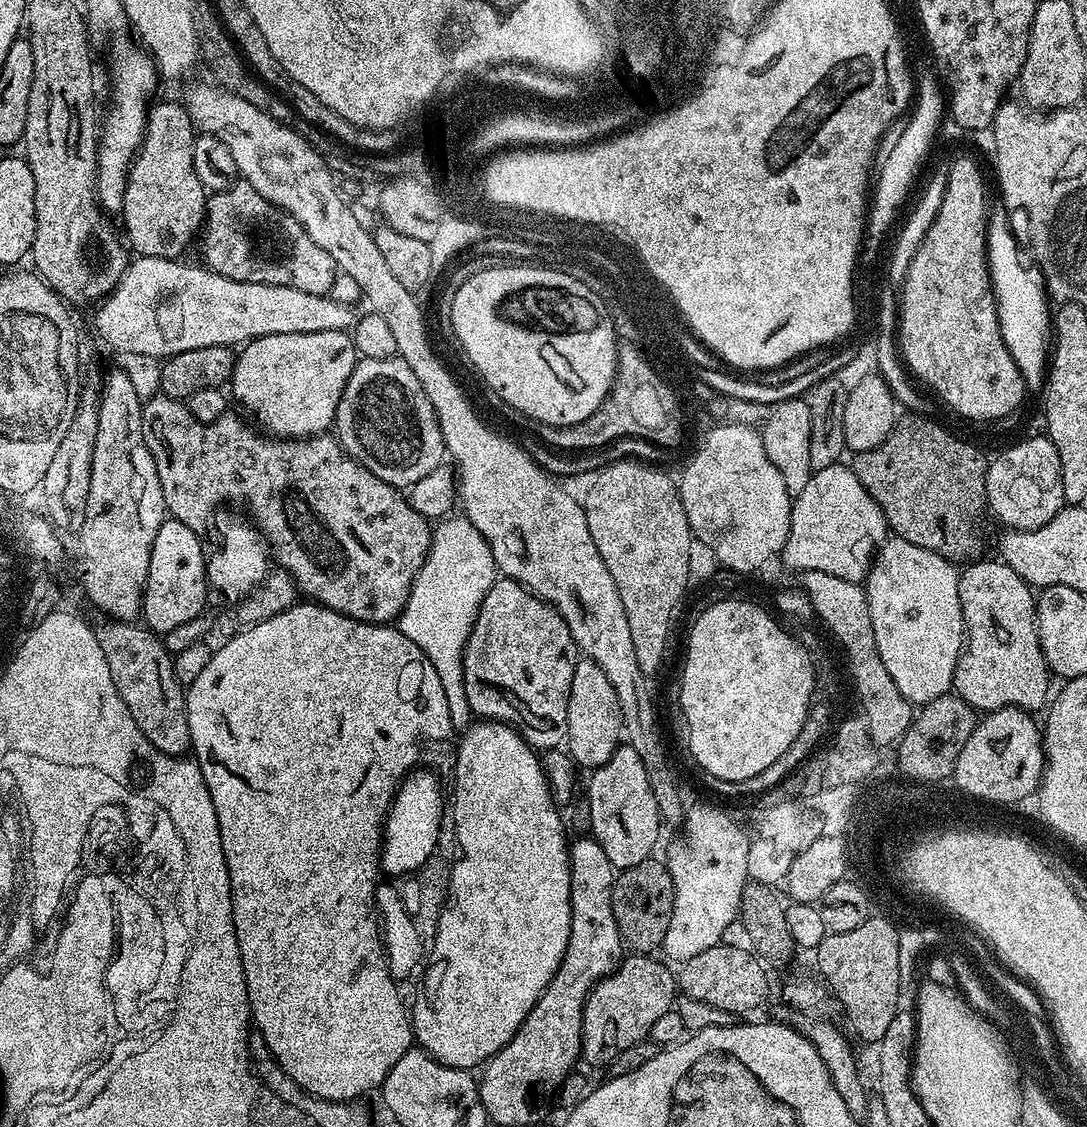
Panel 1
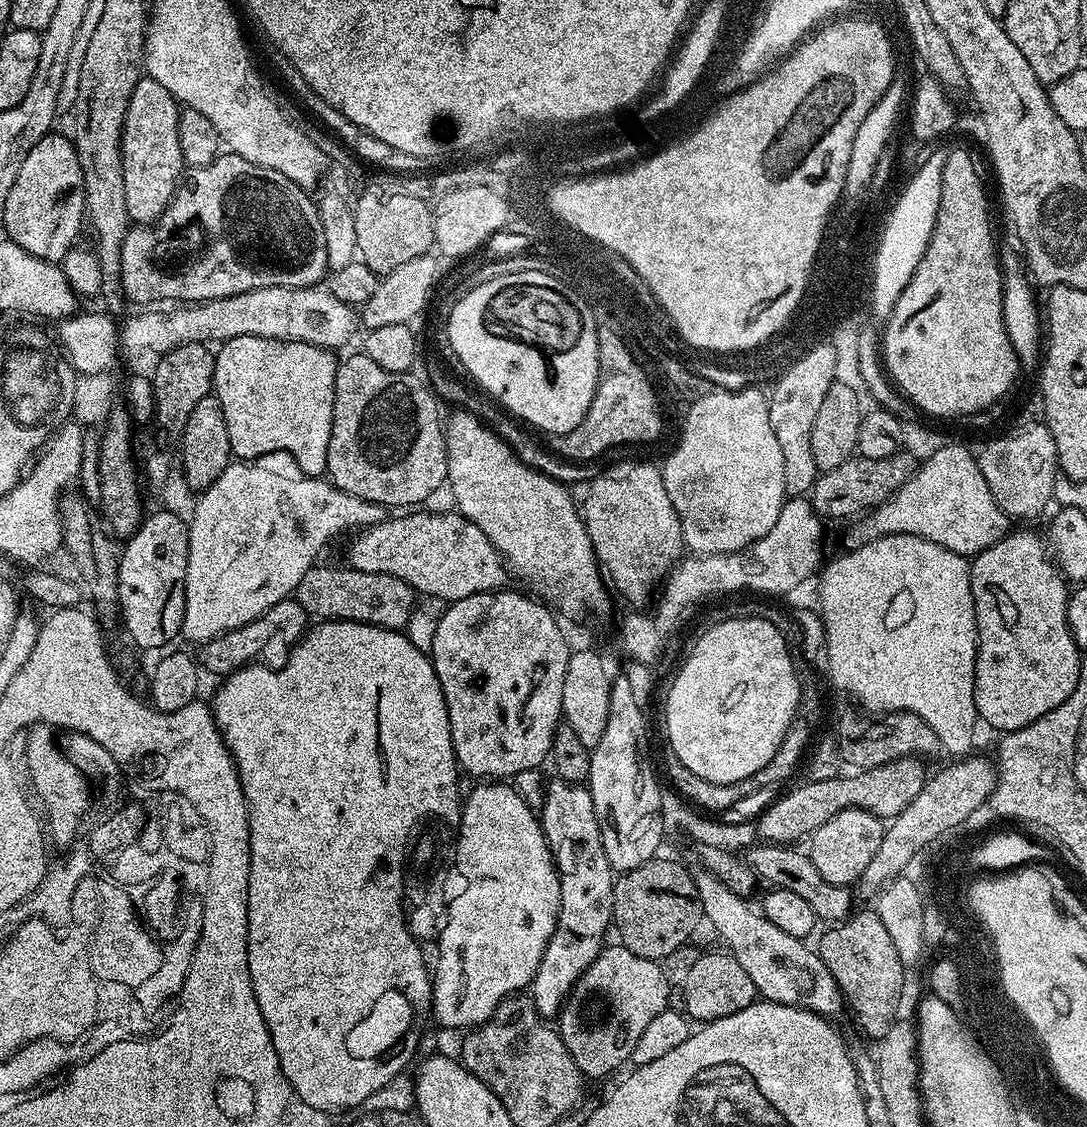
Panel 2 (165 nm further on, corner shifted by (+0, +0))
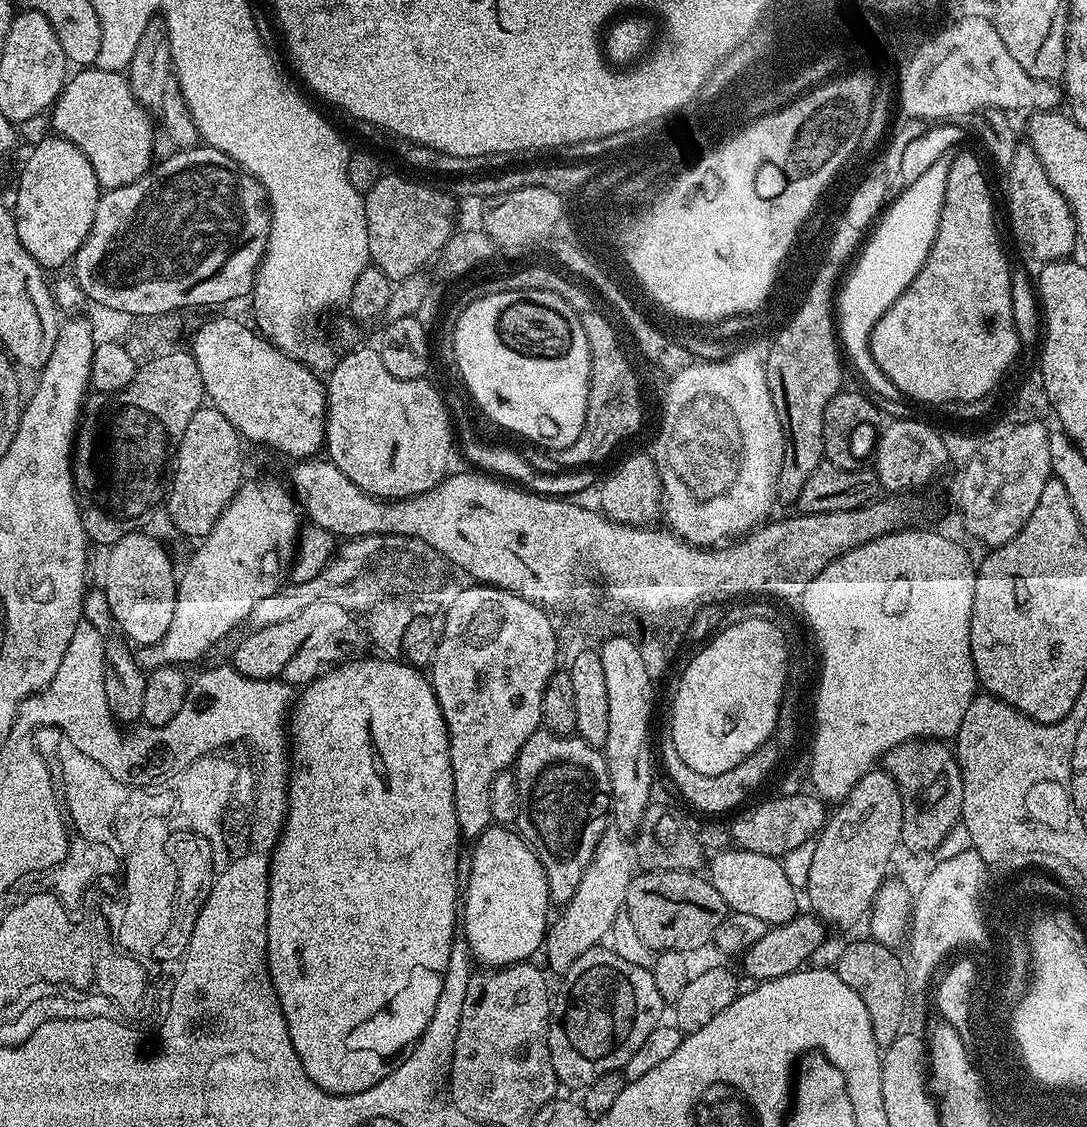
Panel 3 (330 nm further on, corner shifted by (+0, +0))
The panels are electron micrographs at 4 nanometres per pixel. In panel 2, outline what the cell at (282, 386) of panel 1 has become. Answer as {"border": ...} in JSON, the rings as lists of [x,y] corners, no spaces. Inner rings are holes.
{"border":[[[257,336],[230,338],[219,348],[215,353],[212,386],[222,406],[222,414],[226,414],[226,431],[230,434],[233,457],[252,460],[271,452],[286,451],[297,460],[304,475],[323,477],[328,470],[328,447],[334,418],[337,353],[301,340]]]}

